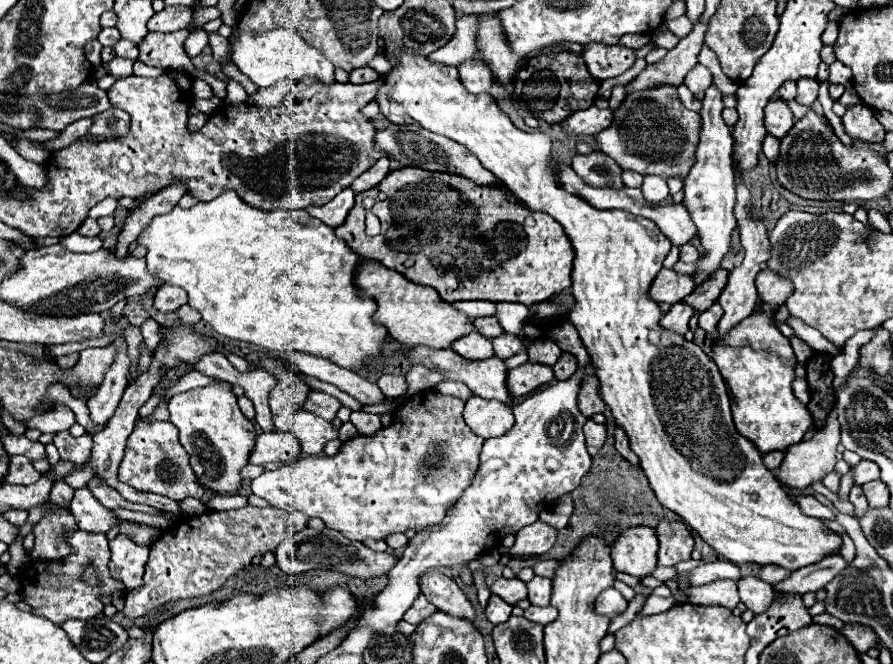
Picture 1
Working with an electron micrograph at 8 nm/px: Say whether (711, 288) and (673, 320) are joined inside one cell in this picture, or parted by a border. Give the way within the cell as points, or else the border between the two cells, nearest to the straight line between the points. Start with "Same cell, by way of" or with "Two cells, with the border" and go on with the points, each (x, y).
Two cells, with the border (681, 303), (691, 305), (691, 307), (695, 309), (695, 315), (693, 315), (691, 317), (691, 320), (689, 321), (689, 329)

